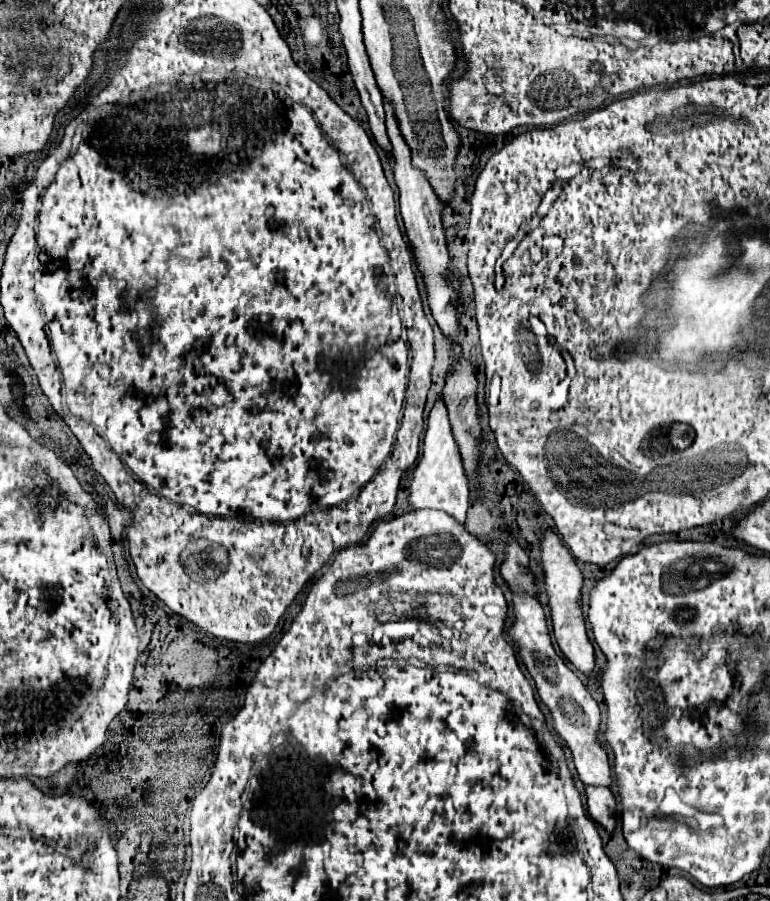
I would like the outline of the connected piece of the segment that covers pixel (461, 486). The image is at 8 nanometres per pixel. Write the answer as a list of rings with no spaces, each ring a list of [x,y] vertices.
[[[437,401],[433,411],[429,413],[427,431],[423,439],[423,455],[413,469],[413,477],[409,483],[409,505],[411,509],[439,509],[451,515],[457,523],[465,521],[465,513],[469,507],[467,475],[463,471],[461,455],[457,453],[457,443],[453,441],[447,407],[443,401]]]

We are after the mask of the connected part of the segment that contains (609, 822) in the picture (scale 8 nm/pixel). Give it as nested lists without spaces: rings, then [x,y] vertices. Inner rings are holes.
[[[585,785],[585,797],[587,797],[587,811],[589,815],[601,823],[607,831],[613,831],[615,827],[615,797],[607,787],[601,785]]]

